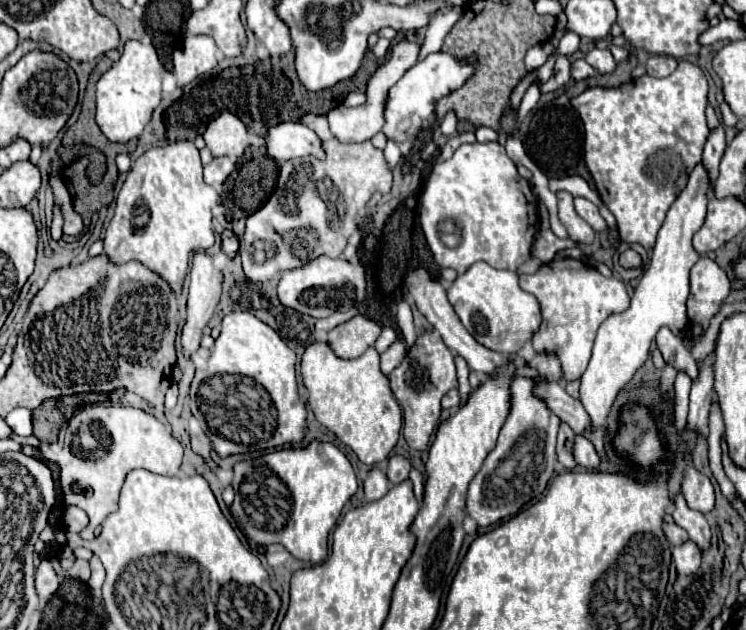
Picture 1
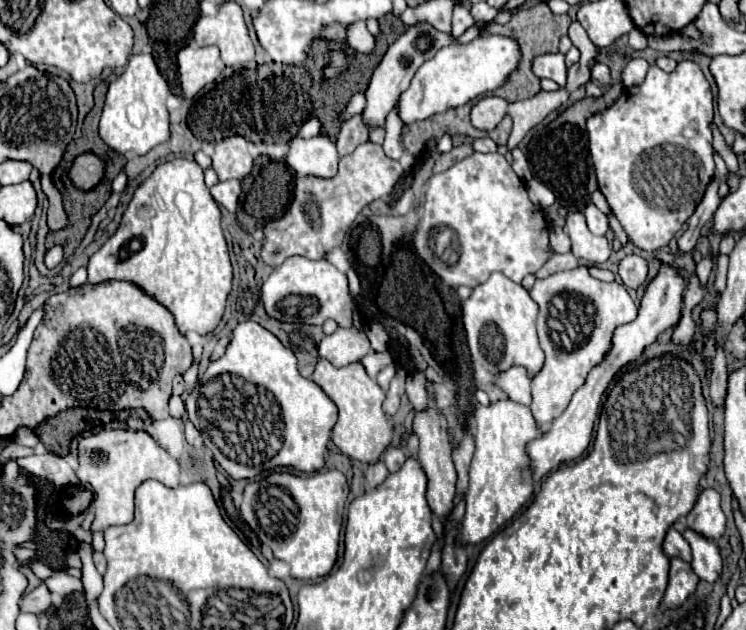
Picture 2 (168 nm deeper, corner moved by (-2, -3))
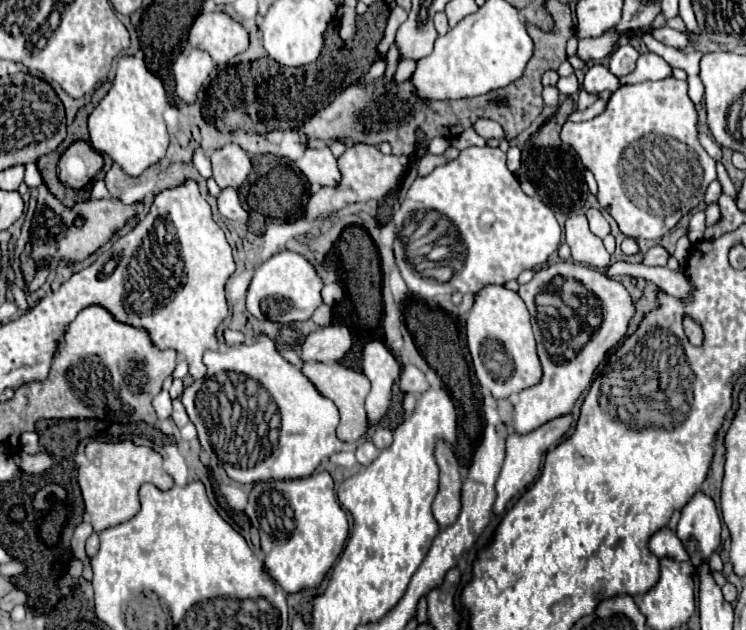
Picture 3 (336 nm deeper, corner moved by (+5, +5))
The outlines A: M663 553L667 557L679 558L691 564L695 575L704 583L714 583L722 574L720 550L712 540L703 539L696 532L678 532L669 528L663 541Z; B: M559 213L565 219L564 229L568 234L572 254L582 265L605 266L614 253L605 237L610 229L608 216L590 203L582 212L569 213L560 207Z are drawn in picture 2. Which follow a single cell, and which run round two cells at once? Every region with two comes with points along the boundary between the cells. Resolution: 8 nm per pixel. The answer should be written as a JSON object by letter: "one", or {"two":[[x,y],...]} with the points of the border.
{"A":{"two":[[683,533],[682,535],[689,544],[691,551],[690,562]]},"B":{"two":[[583,213],[588,229],[596,235],[604,236]]}}

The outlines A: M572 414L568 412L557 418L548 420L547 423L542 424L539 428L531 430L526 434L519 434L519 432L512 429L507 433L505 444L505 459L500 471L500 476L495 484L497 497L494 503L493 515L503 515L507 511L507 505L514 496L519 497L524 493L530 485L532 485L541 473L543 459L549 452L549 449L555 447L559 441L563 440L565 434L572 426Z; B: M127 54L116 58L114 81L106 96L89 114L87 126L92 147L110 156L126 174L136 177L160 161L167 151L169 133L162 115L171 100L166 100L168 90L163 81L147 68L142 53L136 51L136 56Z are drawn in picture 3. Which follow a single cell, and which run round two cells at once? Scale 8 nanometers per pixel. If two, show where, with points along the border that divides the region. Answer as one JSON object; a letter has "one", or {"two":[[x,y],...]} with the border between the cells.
{"A":"one","B":"one"}

